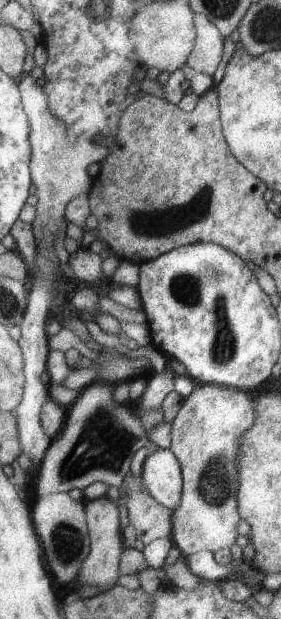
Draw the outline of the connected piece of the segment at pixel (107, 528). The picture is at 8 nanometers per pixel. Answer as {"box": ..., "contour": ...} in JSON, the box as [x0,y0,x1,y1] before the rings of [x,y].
{"box":[79,497,124,593],"contour":[[[101,497],[95,501],[85,501],[88,529],[91,537],[91,551],[85,557],[81,571],[79,571],[79,581],[83,586],[89,585],[96,587],[100,593],[105,593],[113,589],[118,584],[121,574],[119,566],[121,564],[121,555],[123,554],[124,537],[121,531],[121,515],[119,515],[118,501],[113,502],[109,497]]]}

